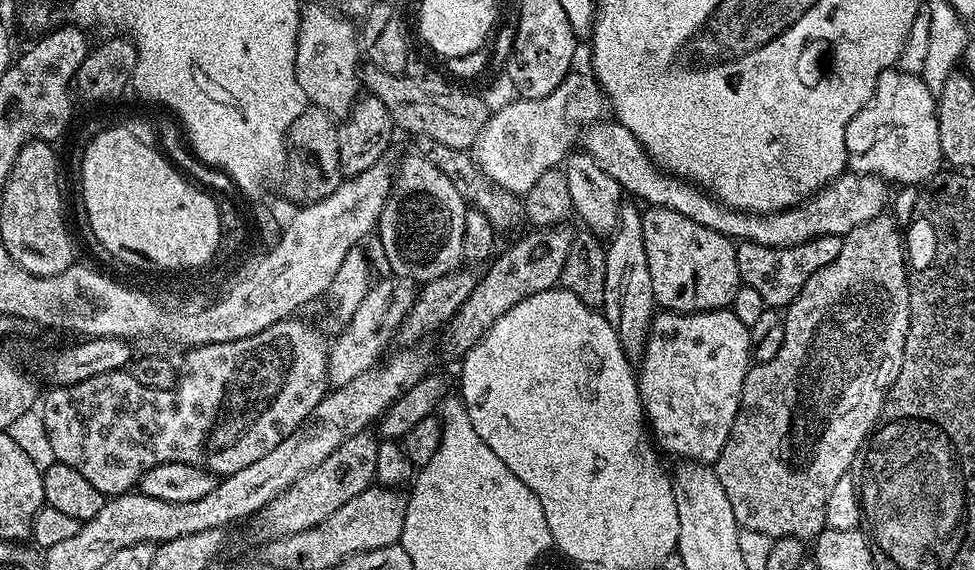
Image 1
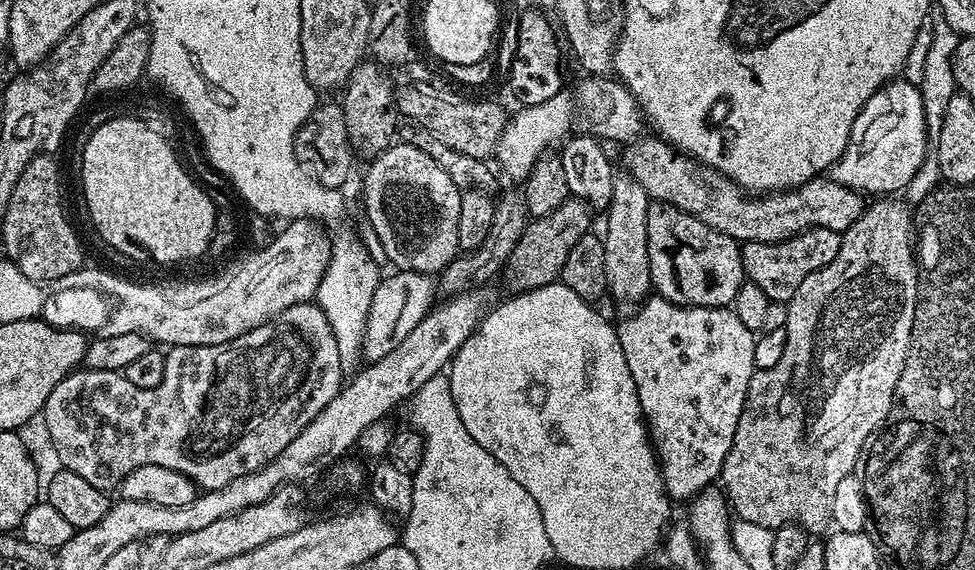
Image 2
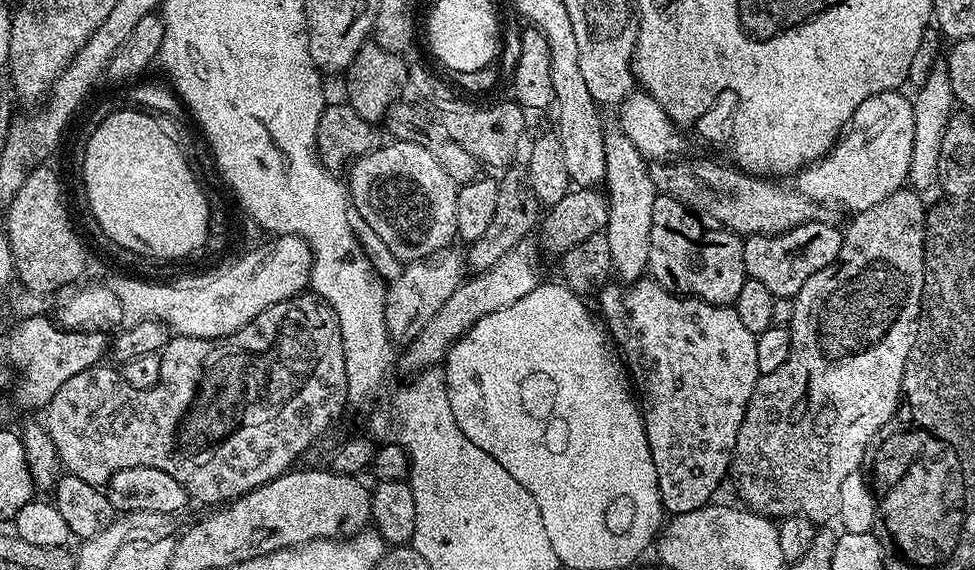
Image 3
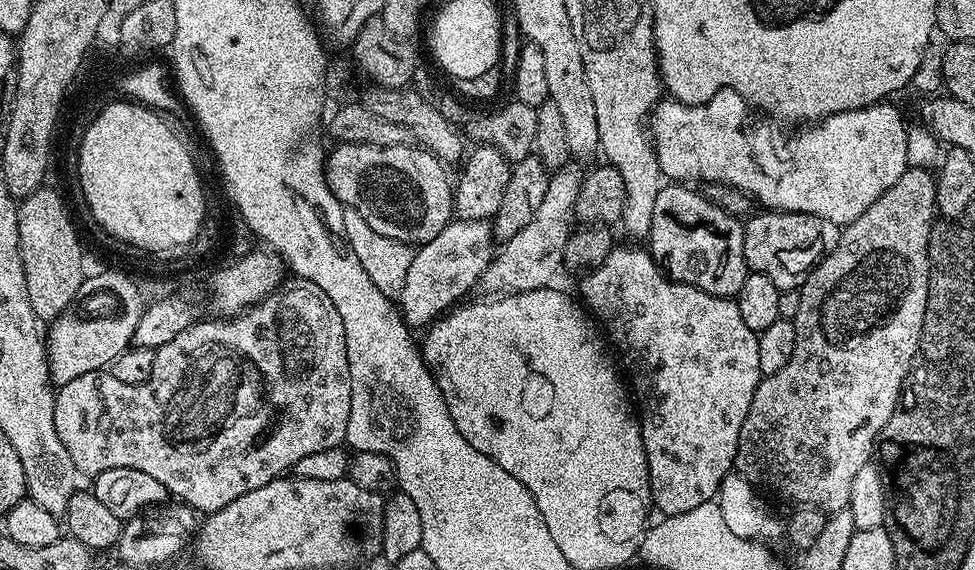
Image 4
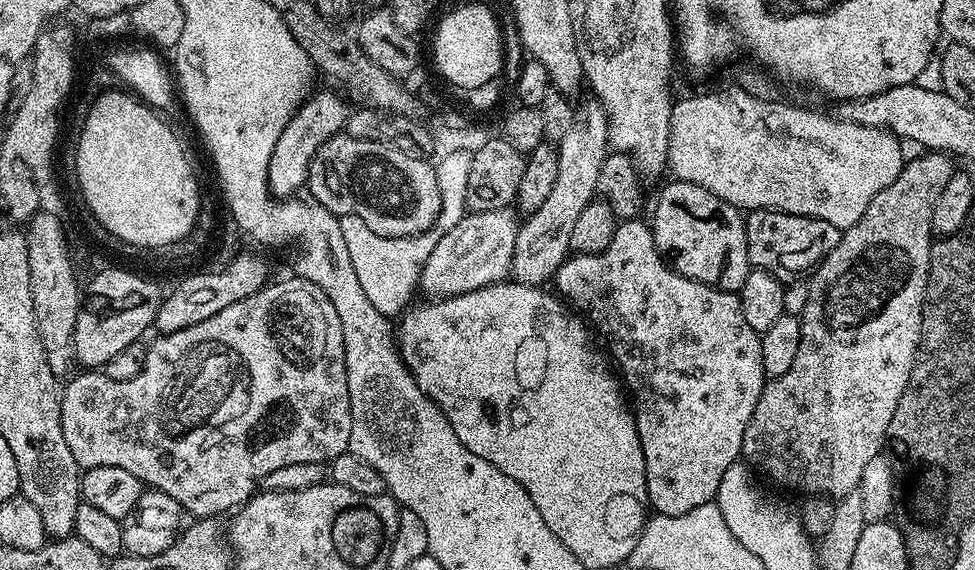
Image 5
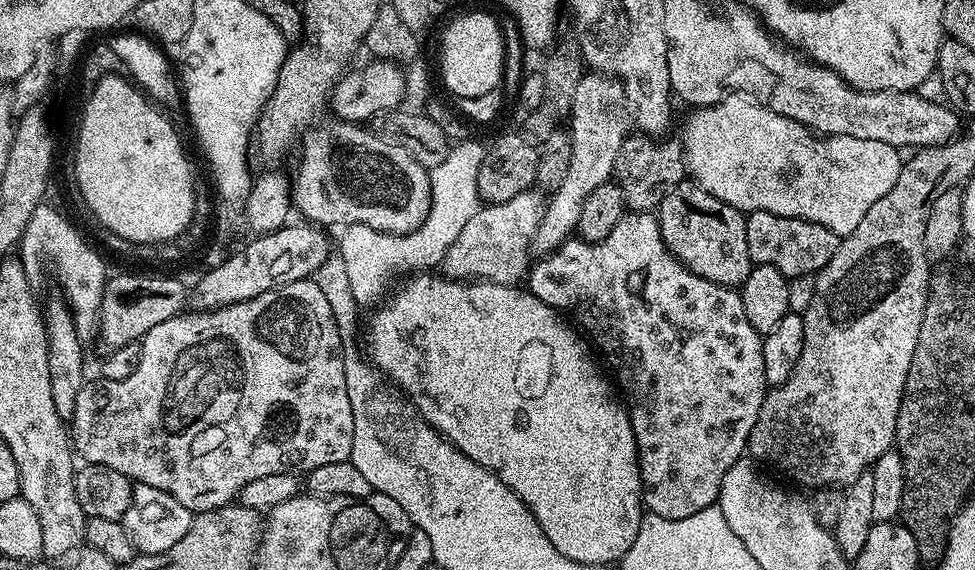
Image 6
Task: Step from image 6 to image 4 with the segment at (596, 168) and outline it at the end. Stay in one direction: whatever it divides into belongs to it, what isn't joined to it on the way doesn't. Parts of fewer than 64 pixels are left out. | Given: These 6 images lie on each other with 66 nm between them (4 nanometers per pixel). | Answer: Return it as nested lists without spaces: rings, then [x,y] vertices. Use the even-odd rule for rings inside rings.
[[[569,162],[553,171],[549,177],[546,194],[532,220],[516,235],[501,245],[493,255],[488,268],[479,282],[488,294],[515,294],[549,287],[564,262],[566,242],[572,233],[578,192],[583,182],[584,172],[577,163]]]

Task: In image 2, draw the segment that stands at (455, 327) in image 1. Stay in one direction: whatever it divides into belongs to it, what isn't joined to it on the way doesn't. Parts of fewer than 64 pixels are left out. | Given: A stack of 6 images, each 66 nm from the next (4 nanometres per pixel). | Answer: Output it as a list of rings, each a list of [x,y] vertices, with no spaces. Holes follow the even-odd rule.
[[[569,198],[550,214],[535,217],[528,222],[502,271],[502,279],[512,287],[511,291],[519,294],[557,283],[571,248],[577,244],[578,238],[589,235],[592,216],[593,209],[589,208],[585,200]]]

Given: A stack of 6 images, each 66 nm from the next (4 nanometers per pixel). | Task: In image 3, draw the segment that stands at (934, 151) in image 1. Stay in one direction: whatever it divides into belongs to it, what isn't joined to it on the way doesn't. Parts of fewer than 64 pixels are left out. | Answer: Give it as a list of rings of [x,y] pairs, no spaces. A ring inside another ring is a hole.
[[[893,90],[883,92],[874,98],[866,98],[862,106],[852,116],[852,123],[840,139],[832,145],[832,151],[827,152],[821,160],[809,163],[807,168],[801,168],[795,173],[795,191],[803,196],[809,196],[822,206],[832,206],[832,203],[841,204],[849,208],[849,213],[855,214],[882,202],[890,194],[905,187],[908,179],[908,171],[911,164],[911,150],[914,148],[914,110],[913,101],[903,96],[903,91]]]

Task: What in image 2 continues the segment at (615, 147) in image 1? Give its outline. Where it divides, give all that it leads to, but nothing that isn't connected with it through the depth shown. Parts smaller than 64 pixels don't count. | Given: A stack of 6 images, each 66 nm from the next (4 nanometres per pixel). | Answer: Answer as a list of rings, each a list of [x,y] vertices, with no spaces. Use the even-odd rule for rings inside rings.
[[[637,138],[625,147],[628,149],[624,152],[624,164],[628,167],[625,168],[627,175],[634,177],[638,186],[646,190],[649,201],[661,200],[678,206],[678,210],[698,218],[698,222],[726,234],[737,242],[782,242],[811,228],[825,228],[842,234],[847,228],[854,226],[854,222],[866,207],[865,197],[861,193],[837,184],[831,178],[809,180],[800,188],[790,188],[787,192],[745,194],[733,180],[723,176],[717,168],[706,166],[701,160],[693,160],[691,156],[678,154],[672,145],[659,138],[644,139]]]

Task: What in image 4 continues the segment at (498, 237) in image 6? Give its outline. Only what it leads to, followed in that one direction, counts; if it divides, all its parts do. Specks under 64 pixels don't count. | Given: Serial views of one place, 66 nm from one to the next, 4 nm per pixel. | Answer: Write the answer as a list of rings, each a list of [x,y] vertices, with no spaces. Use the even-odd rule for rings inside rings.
[[[456,218],[434,238],[430,238],[430,242],[415,249],[410,271],[398,297],[398,311],[409,329],[423,329],[431,325],[453,306],[459,305],[472,287],[475,289],[479,285],[494,255],[492,244],[493,225],[489,221]]]

